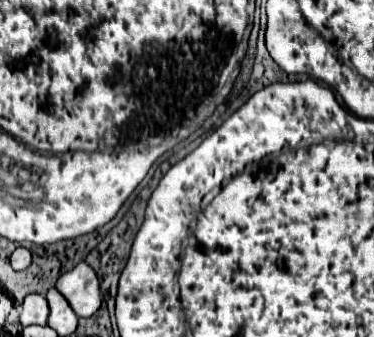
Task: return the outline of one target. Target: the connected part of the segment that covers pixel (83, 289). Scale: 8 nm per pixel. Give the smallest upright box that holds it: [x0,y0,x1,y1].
[55,263,101,317]

